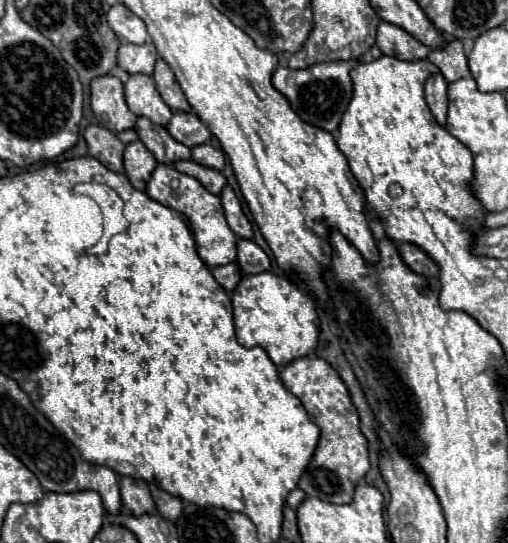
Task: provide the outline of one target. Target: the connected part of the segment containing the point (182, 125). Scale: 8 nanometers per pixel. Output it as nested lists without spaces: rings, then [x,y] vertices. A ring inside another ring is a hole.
[[[174,112],[166,130],[176,142],[180,142],[188,148],[204,144],[212,136],[210,130],[206,128],[206,124],[202,124],[202,120],[194,112]]]

